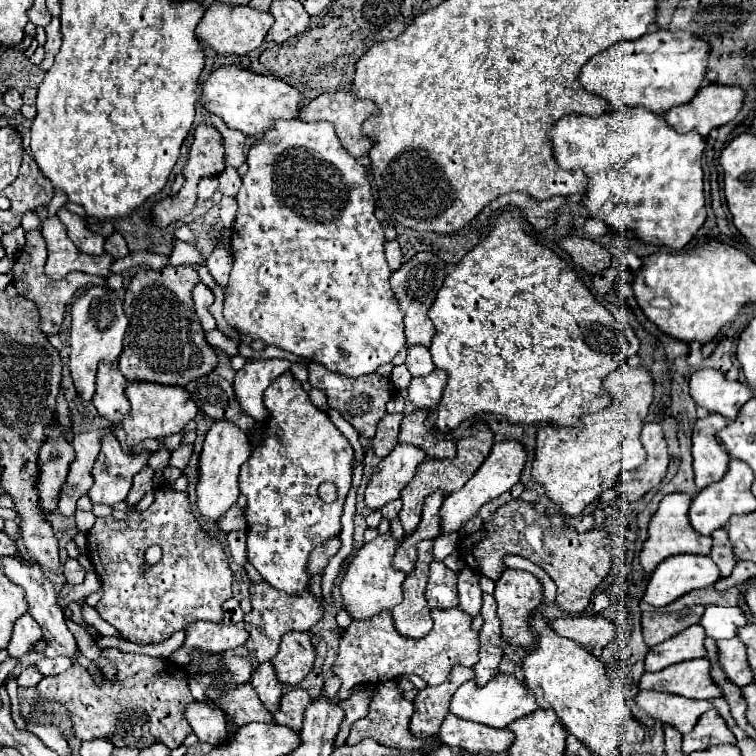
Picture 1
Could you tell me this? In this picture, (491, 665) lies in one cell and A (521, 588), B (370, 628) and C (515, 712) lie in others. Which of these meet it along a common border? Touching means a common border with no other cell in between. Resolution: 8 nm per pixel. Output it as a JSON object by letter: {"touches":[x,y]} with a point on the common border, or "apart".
{"A":{"touches":[498,619]},"B":{"touches":[478,649]},"C":{"touches":[485,683]}}

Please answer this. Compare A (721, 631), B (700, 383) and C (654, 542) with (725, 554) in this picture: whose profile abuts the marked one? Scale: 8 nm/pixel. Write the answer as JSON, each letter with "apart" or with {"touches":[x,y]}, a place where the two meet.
{"A":"apart","B":"apart","C":{"touches":[711,544]}}

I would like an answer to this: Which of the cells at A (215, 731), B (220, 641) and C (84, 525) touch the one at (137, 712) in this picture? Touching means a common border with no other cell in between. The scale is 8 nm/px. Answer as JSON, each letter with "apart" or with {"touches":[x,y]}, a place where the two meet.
{"A":{"touches":[184,716]},"B":{"touches":[177,663]},"C":"apart"}

